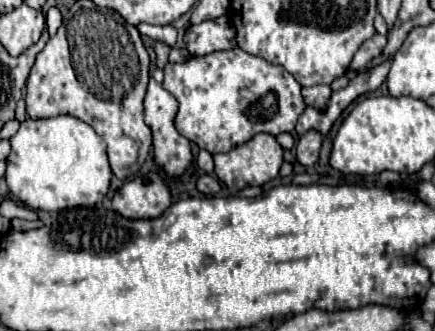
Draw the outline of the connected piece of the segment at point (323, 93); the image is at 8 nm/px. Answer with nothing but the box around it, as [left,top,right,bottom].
[302,85,332,109]

